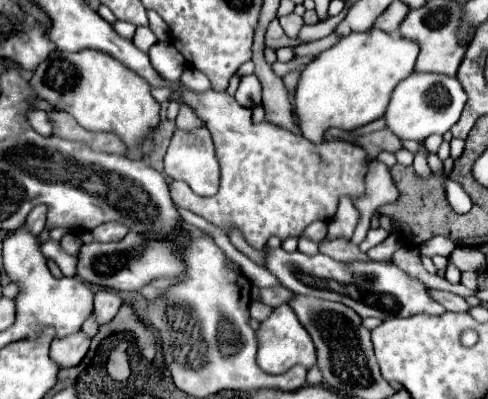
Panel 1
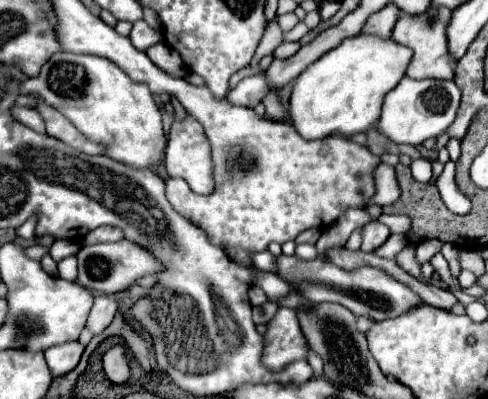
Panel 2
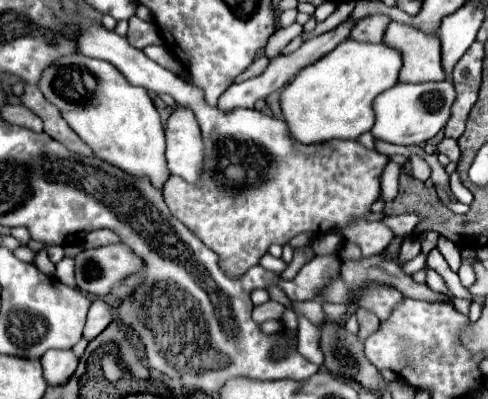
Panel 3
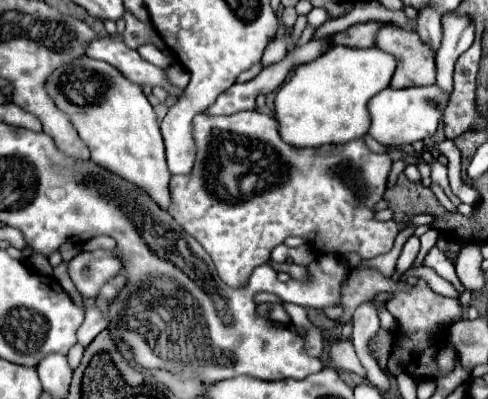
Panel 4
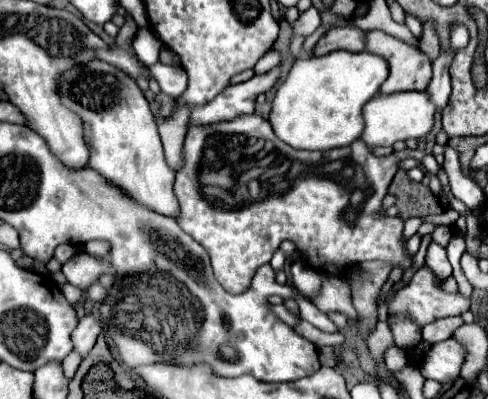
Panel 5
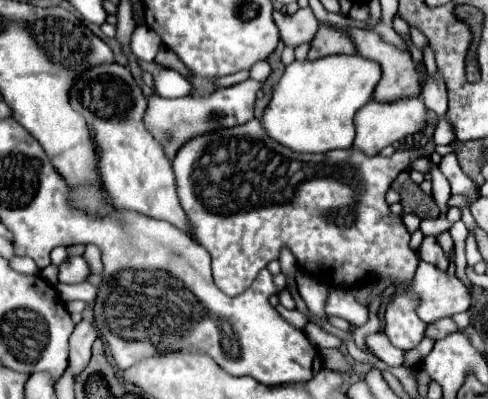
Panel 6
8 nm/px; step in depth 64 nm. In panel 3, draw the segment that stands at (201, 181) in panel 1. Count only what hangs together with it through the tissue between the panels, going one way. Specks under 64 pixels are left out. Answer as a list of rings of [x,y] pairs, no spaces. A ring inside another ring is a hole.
[[[176,106],[166,122],[166,160],[170,174],[196,184],[200,178],[200,160],[204,144],[194,112],[188,106]]]

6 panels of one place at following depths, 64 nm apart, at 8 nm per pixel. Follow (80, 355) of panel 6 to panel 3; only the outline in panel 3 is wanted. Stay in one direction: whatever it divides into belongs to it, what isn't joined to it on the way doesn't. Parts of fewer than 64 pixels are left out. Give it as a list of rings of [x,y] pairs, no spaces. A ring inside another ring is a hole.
[[[94,300],[88,310],[88,318],[86,318],[86,326],[84,326],[82,336],[86,340],[94,340],[110,322],[112,322],[112,314],[110,314],[108,304],[102,300]]]

